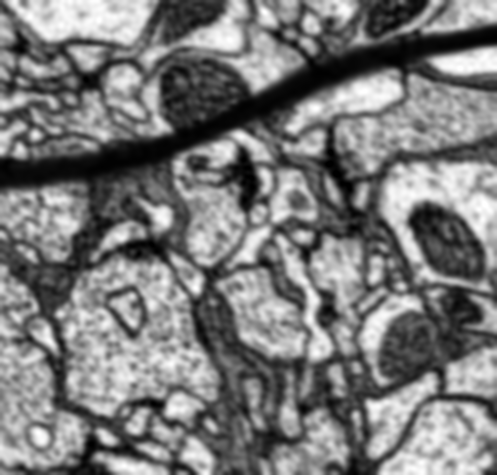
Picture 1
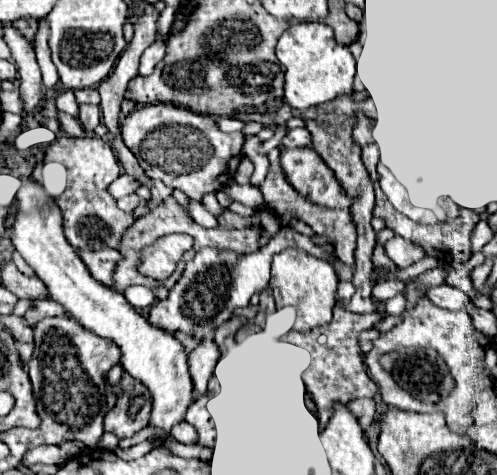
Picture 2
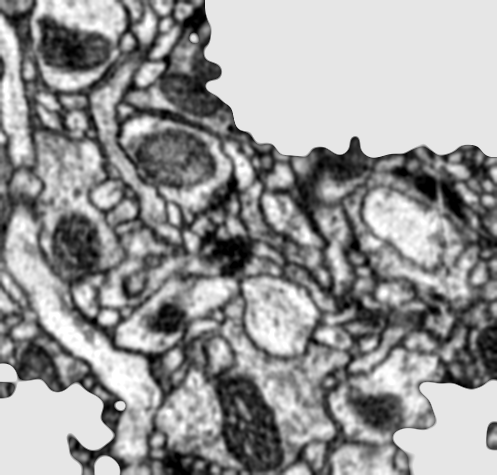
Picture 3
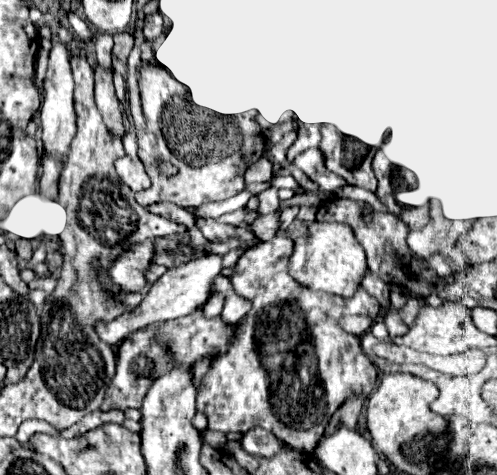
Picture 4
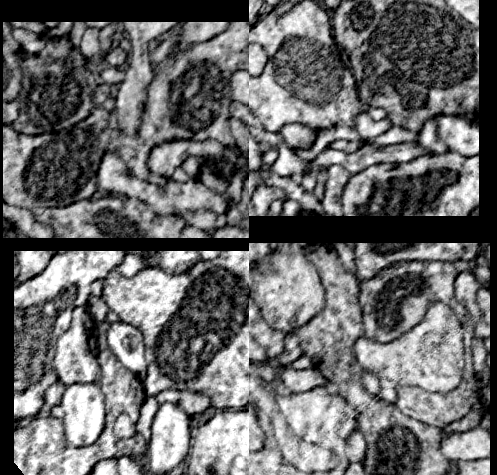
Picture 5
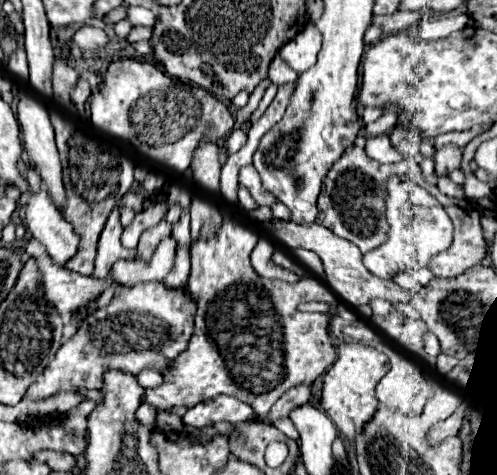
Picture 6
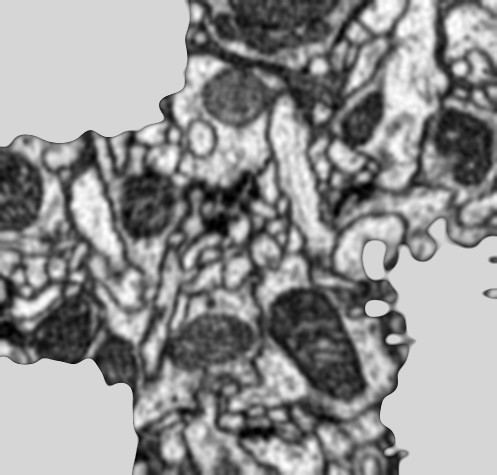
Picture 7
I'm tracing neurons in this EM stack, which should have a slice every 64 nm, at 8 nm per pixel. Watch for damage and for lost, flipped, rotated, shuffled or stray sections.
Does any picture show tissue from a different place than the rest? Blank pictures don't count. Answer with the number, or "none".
1

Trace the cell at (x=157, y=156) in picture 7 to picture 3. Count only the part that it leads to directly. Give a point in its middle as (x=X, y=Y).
(x=108, y=195)

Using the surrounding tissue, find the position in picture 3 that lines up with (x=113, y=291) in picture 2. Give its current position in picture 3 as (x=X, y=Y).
(x=87, y=315)

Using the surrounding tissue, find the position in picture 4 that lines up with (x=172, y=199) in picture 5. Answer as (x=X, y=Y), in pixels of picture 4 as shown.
(x=170, y=297)

